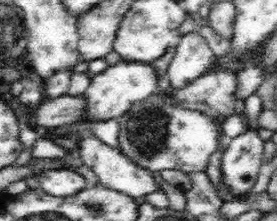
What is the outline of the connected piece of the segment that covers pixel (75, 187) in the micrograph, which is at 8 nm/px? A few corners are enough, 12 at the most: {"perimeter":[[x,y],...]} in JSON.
{"perimeter":[[71,169],[40,174],[40,187],[49,195],[75,195],[85,177]]}

